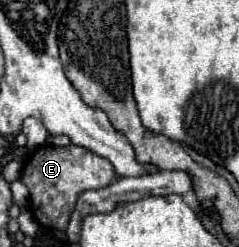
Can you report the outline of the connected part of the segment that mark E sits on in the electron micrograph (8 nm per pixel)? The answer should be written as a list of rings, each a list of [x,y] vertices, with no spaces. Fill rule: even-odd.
[[[42,145],[40,149],[34,151],[20,177],[20,181],[30,191],[32,211],[36,213],[38,221],[46,227],[56,227],[60,231],[66,229],[78,195],[86,189],[108,187],[112,179],[114,179],[112,163],[80,145],[68,145],[68,147]]]

